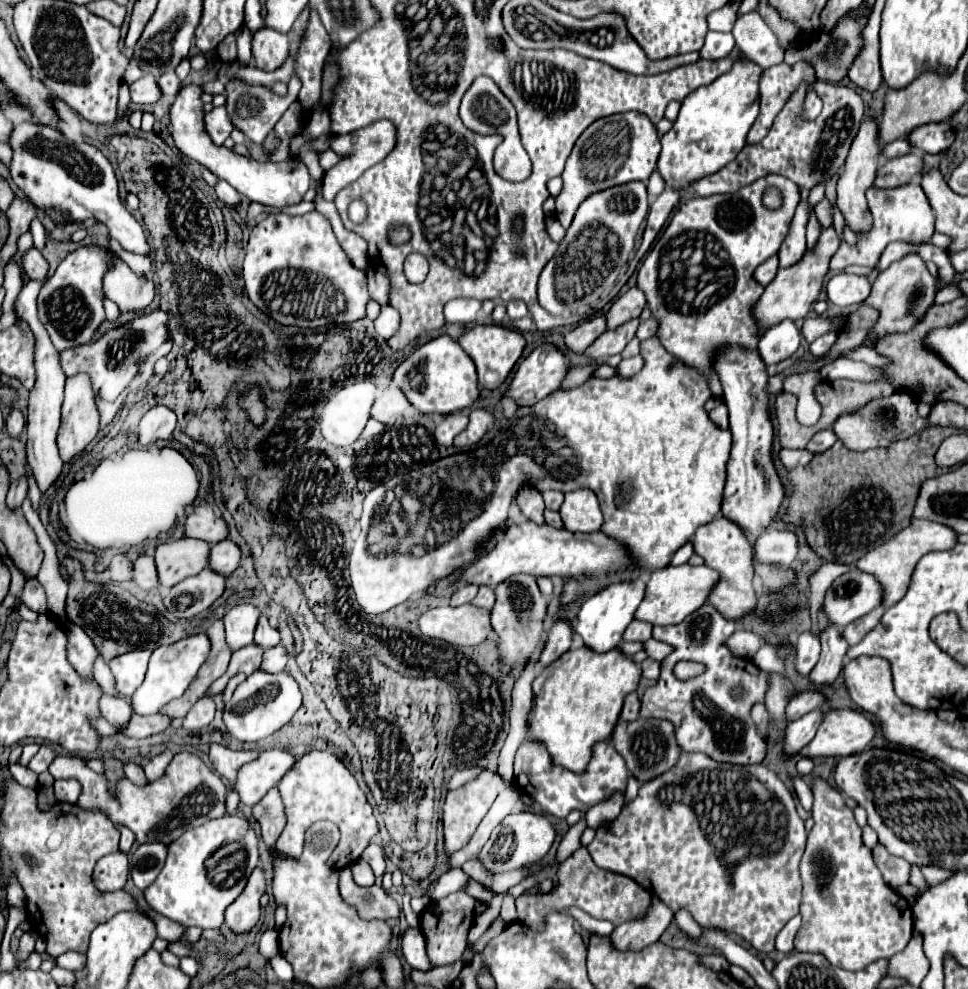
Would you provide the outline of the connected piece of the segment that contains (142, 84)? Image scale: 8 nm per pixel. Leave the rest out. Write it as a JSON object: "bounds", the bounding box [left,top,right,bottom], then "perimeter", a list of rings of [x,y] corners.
{"bounds":[129,74,161,104],"perimeter":[[[151,74],[133,82],[129,86],[129,92],[131,92],[131,102],[135,102],[135,104],[151,104],[151,102],[159,100],[159,96],[161,96],[159,86]]]}

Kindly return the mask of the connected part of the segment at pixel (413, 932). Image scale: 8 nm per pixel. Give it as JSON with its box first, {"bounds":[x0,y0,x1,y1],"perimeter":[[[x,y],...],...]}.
{"bounds":[401,928,429,971],"perimeter":[[[407,928],[401,936],[401,956],[412,968],[427,971],[429,960],[425,956],[425,938],[419,928]]]}

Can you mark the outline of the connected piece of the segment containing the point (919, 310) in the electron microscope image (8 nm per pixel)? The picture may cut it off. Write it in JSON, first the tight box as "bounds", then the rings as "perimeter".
{"bounds":[863,256,937,342],"perimeter":[[[907,256],[899,262],[893,262],[887,270],[879,272],[869,298],[863,302],[865,306],[871,306],[879,312],[877,322],[867,332],[867,338],[875,338],[877,342],[889,334],[911,332],[921,316],[925,316],[925,312],[933,306],[937,290],[937,278],[927,272],[925,262],[919,256]]]}

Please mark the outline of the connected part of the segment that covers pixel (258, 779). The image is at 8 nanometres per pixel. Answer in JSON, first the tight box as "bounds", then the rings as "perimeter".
{"bounds":[231,750,295,806],"perimeter":[[[265,750],[257,760],[243,764],[231,784],[231,790],[239,794],[239,804],[253,806],[269,788],[279,784],[281,776],[295,764],[295,760],[295,756],[283,750]]]}

